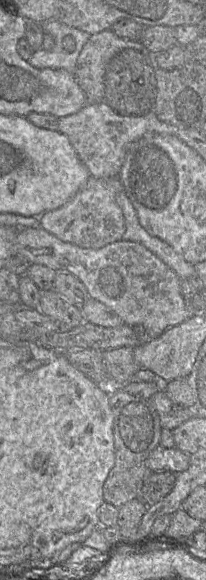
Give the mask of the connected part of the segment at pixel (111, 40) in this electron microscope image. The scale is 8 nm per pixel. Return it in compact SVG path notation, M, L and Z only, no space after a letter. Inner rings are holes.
M111 29L90 35L72 71L86 96L87 104L104 101L107 64L118 52L128 48L146 52L139 41L118 37Z

